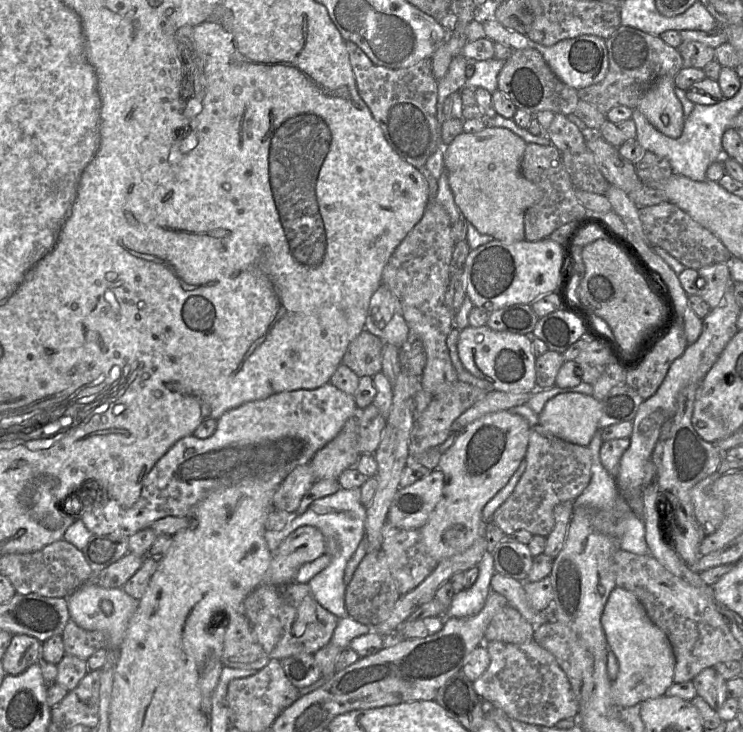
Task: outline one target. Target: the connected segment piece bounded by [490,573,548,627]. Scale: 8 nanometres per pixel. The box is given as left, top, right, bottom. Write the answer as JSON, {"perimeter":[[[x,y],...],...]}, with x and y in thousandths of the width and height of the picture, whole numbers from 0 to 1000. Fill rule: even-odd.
{"perimeter":[[[666,783],[661,790],[661,807],[677,813],[684,825],[696,832],[700,839],[717,855],[736,848],[734,836],[720,835],[712,825],[704,803],[705,795]]]}

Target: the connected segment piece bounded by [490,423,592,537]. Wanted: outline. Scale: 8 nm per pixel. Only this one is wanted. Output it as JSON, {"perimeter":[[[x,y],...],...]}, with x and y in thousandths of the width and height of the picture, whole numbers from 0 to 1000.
{"perimeter":[[[725,578],[712,585],[711,611],[707,622],[708,641],[688,676],[665,699],[661,713],[682,732],[697,724],[708,724],[716,731],[738,732],[746,720],[746,694],[758,686],[778,680],[795,656],[797,623],[791,609],[759,602],[736,589]]]}

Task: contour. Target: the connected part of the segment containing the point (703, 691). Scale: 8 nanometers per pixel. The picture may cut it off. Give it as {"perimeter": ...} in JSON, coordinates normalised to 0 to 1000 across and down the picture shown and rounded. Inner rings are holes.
{"perimeter":[[[961,911],[945,915],[930,929],[938,951],[952,959],[964,973],[978,955],[977,930]]]}

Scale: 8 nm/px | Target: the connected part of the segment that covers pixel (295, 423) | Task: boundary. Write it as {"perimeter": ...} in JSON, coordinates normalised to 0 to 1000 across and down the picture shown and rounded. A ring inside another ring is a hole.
{"perimeter":[[[444,523],[421,533],[382,534],[354,546],[330,551],[303,563],[292,574],[291,587],[283,597],[269,600],[256,594],[240,601],[197,649],[188,678],[178,693],[166,694],[139,675],[124,695],[105,702],[105,710],[127,731],[175,732],[202,721],[206,713],[225,705],[254,706],[257,697],[287,671],[341,657],[377,664],[398,638],[417,633],[427,616],[448,601],[466,575],[482,568],[483,563],[476,541]]]}

